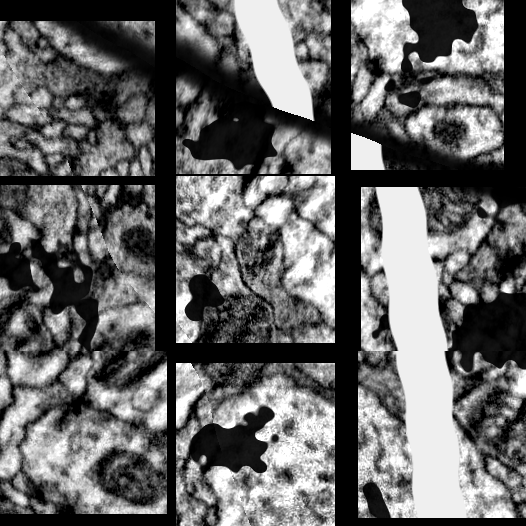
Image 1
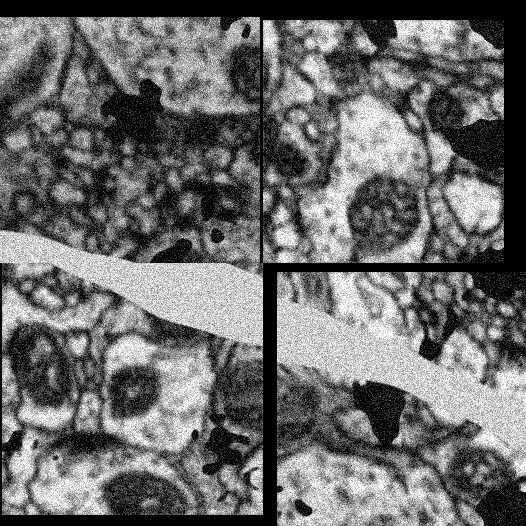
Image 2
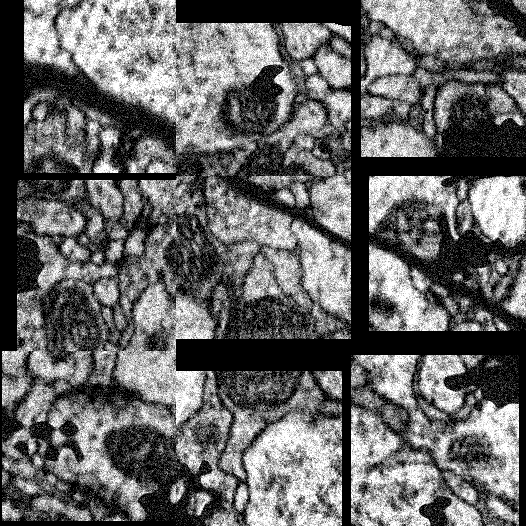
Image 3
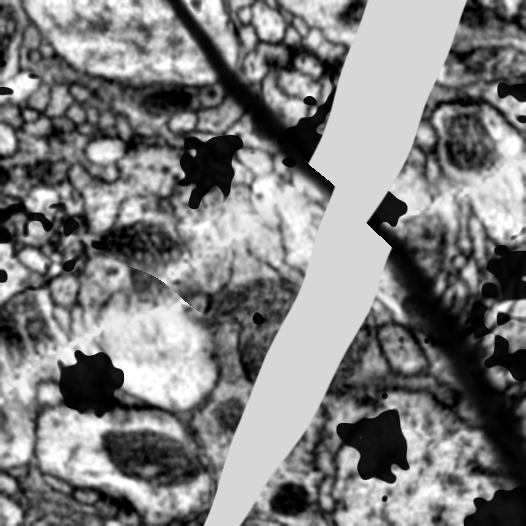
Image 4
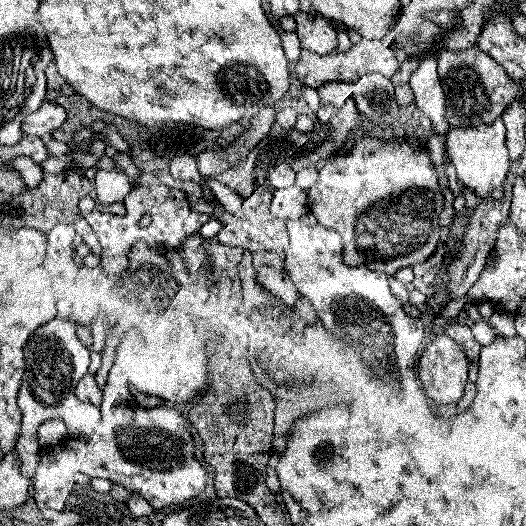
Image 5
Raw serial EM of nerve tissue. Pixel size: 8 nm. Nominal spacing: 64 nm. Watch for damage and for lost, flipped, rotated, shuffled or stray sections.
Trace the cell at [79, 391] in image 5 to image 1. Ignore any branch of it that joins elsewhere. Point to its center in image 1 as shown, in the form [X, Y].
[73, 378]

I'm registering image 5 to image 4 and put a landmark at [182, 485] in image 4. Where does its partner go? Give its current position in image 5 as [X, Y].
[183, 478]

